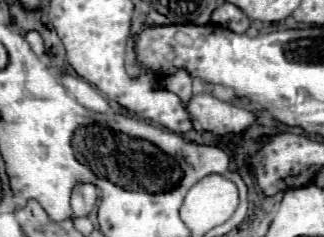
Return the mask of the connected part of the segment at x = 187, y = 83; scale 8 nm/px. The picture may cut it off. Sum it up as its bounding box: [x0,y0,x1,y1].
[157,70,191,106]

